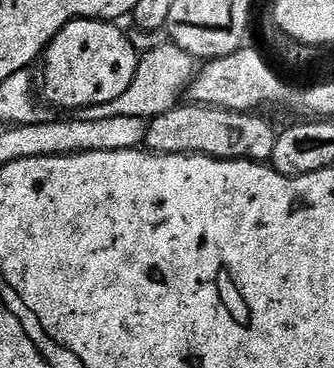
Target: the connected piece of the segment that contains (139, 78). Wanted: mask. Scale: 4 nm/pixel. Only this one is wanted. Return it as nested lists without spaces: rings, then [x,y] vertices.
[[[163,41],[159,47],[152,48],[146,56],[143,54],[139,58],[132,85],[128,85],[128,89],[124,93],[115,100],[102,105],[79,107],[75,111],[74,117],[85,122],[104,121],[105,118],[115,117],[140,117],[149,121],[160,113],[168,113],[173,107],[179,106],[180,100],[187,94],[195,74],[196,60],[175,43]]]

